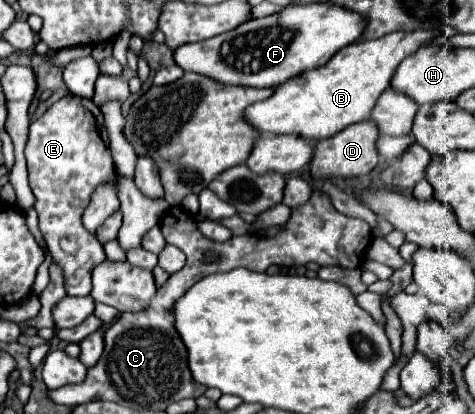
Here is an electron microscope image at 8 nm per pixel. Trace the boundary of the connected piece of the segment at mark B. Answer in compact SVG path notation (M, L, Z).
M449 26L439 30L399 30L375 40L349 44L341 48L341 52L337 52L329 64L309 70L277 86L269 100L251 104L245 116L249 124L259 128L263 134L297 134L313 142L329 138L355 122L367 120L377 104L377 98L391 86L397 66L441 34L453 36L455 32Z

